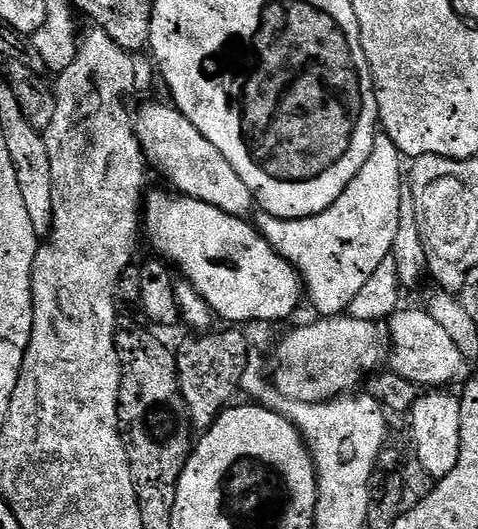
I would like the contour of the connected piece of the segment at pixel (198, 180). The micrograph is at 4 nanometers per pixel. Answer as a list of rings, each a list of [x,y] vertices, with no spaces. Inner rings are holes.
[[[146,103],[137,108],[138,140],[147,160],[166,174],[171,183],[169,186],[177,194],[216,205],[216,209],[224,209],[224,213],[229,215],[249,216],[249,211],[253,212],[256,204],[248,185],[240,181],[236,169],[228,165],[224,153],[220,153],[220,149],[216,149],[216,145],[212,145],[212,141],[208,141],[208,137],[204,137],[204,133],[200,133],[200,129],[196,129],[182,111],[166,103]]]

